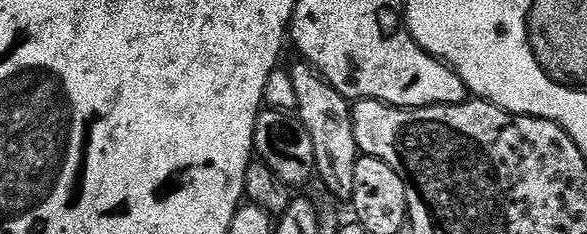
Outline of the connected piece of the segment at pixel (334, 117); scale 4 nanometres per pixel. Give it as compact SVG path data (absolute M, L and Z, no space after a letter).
M307 63L290 66L289 72L293 81L293 92L297 95L297 120L305 127L309 139L313 139L313 151L315 152L315 172L318 180L323 180L323 185L335 197L340 197L343 203L350 202L353 195L353 167L357 167L357 159L361 156L357 143L351 134L351 110L352 102L341 96L328 81L323 80L314 68Z

